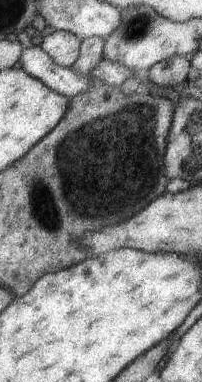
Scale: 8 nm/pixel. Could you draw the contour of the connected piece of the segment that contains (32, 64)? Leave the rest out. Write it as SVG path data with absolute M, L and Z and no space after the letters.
M20 31L17 35L24 47L20 61L26 73L67 98L74 97L89 88L90 77L81 76L72 68L58 65L40 46L33 44L32 38L26 31Z

